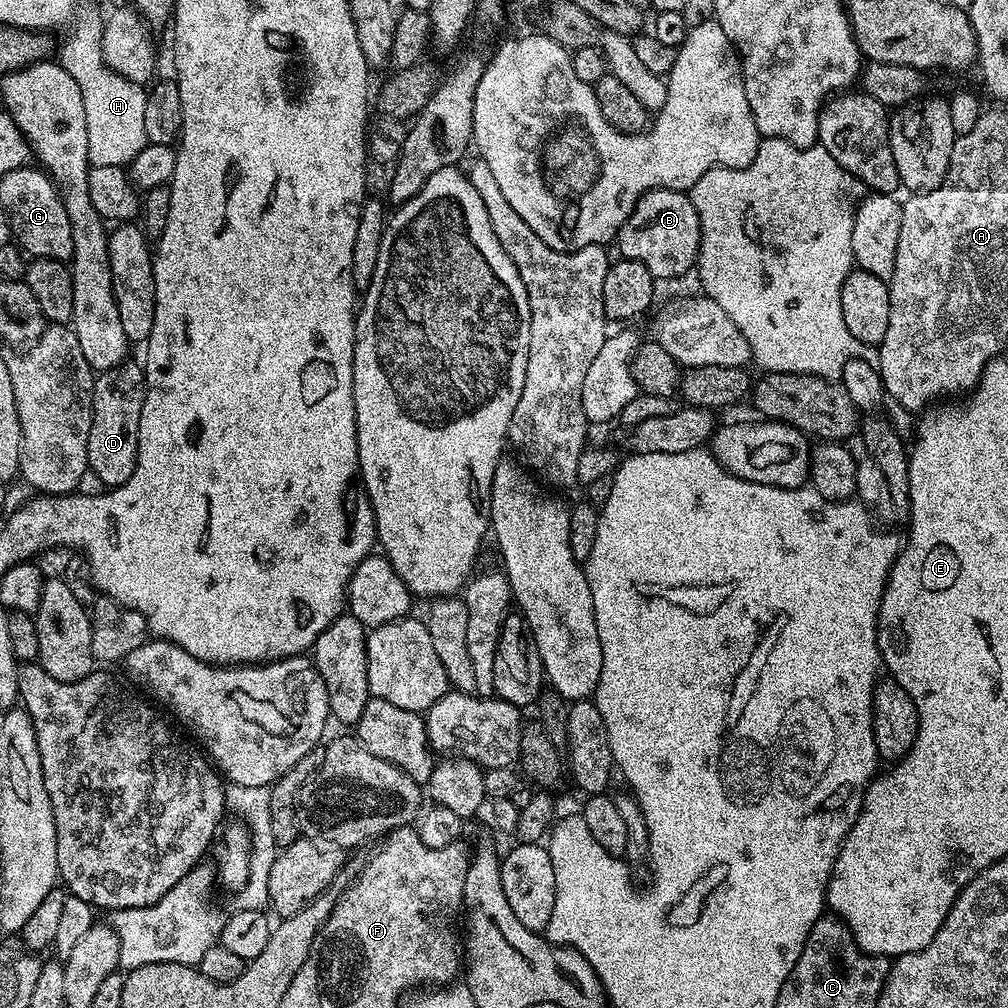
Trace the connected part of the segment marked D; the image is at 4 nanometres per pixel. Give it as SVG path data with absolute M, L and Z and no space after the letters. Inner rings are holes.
M125 362L99 373L92 386L92 425L88 439L89 473L104 483L105 489L116 488L130 474L138 458L138 418L144 401L144 370L139 363Z

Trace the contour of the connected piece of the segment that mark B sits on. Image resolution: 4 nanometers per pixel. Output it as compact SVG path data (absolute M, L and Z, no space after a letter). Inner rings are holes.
M655 188L647 192L630 214L626 222L616 234L616 242L622 246L622 254L625 260L642 262L646 270L650 270L652 279L657 282L663 280L676 280L679 276L691 273L696 267L696 259L700 253L700 223L698 222L698 210L694 210L694 202L688 192L675 192L669 188Z

